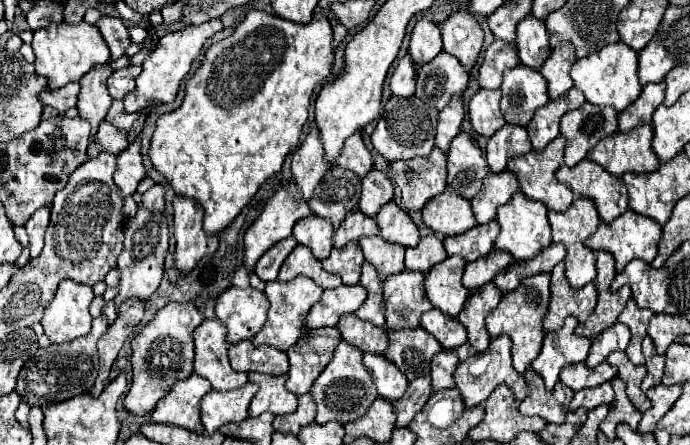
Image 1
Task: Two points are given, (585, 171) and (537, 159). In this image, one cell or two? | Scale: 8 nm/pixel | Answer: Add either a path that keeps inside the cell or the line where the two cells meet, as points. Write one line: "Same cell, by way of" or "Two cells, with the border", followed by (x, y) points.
Two cells, with the border (563, 163), (556, 170), (556, 178), (566, 184), (566, 186), (569, 186), (574, 191), (575, 197)

